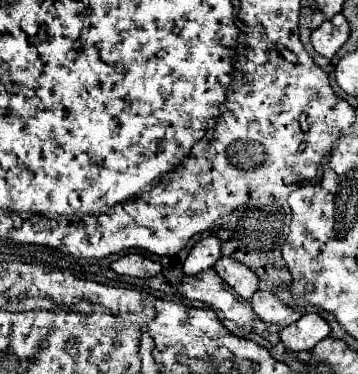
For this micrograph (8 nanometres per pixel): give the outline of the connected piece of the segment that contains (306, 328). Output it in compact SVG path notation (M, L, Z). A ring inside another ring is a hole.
M303 315L299 321L283 327L279 337L291 353L313 351L313 347L329 335L329 325L319 315Z

